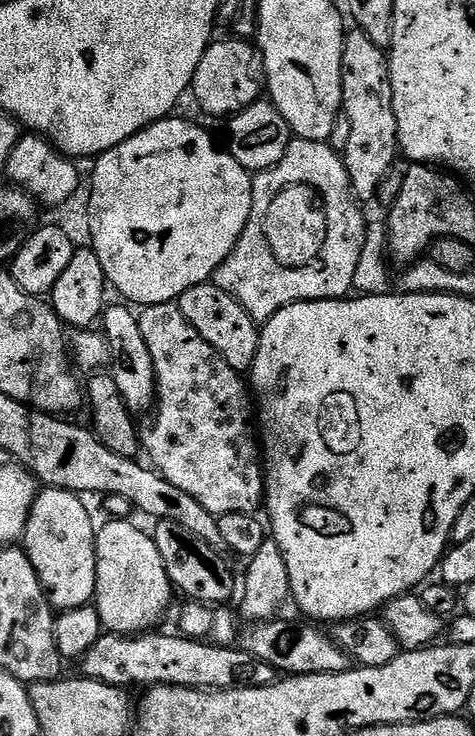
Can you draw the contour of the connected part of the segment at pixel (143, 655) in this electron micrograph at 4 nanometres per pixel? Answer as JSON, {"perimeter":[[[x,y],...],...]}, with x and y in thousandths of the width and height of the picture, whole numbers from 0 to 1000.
{"perimeter":[[[337,861],[213,863],[211,870],[175,894],[175,917],[189,924],[213,924],[219,929],[246,932],[356,929],[440,938],[499,932],[560,932],[581,928],[585,923],[579,908],[547,901],[539,893],[503,879],[404,870],[385,861],[328,863]]]}

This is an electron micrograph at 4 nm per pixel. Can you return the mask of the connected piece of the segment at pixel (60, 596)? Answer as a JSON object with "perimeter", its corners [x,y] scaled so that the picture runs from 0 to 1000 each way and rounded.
{"perimeter":[[[107,660],[78,667],[59,713],[51,717],[46,743],[93,798],[112,827],[145,832],[187,825],[202,813],[202,724],[194,701],[156,668]]]}

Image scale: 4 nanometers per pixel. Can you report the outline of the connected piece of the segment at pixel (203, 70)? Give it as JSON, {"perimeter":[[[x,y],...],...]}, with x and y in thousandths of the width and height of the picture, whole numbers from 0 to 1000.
{"perimeter":[[[459,54],[440,58],[425,84],[417,84],[400,125],[402,129],[413,129],[425,151],[440,152],[446,158],[486,160],[549,135],[552,109],[543,102],[543,71],[524,56],[522,61],[514,54]]]}

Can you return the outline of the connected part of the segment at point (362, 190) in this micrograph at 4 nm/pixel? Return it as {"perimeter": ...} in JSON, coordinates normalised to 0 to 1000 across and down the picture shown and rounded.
{"perimeter":[[[741,41],[724,50],[720,68],[720,128],[724,144],[720,151],[737,160],[737,194],[720,208],[741,258],[760,273],[775,272],[800,255],[800,249],[817,239],[825,221],[838,213],[838,192],[834,189],[834,156],[825,143],[825,88],[821,76],[806,65],[798,65],[768,43]]]}

